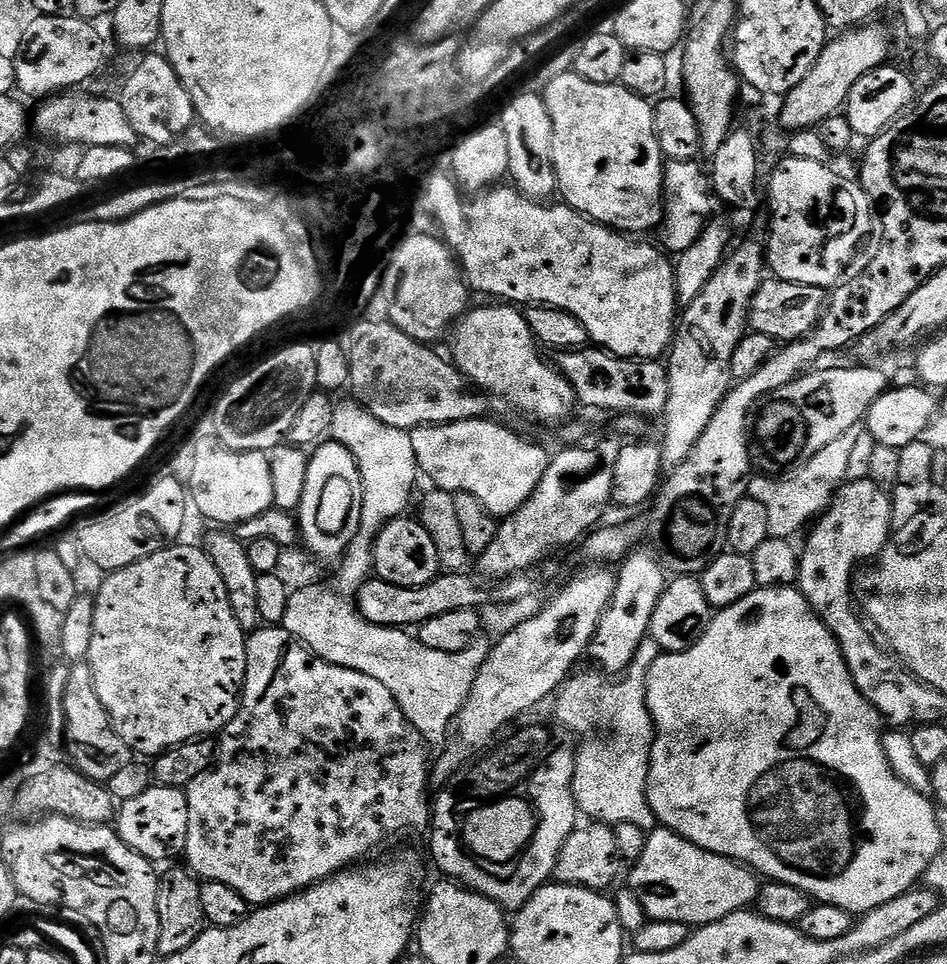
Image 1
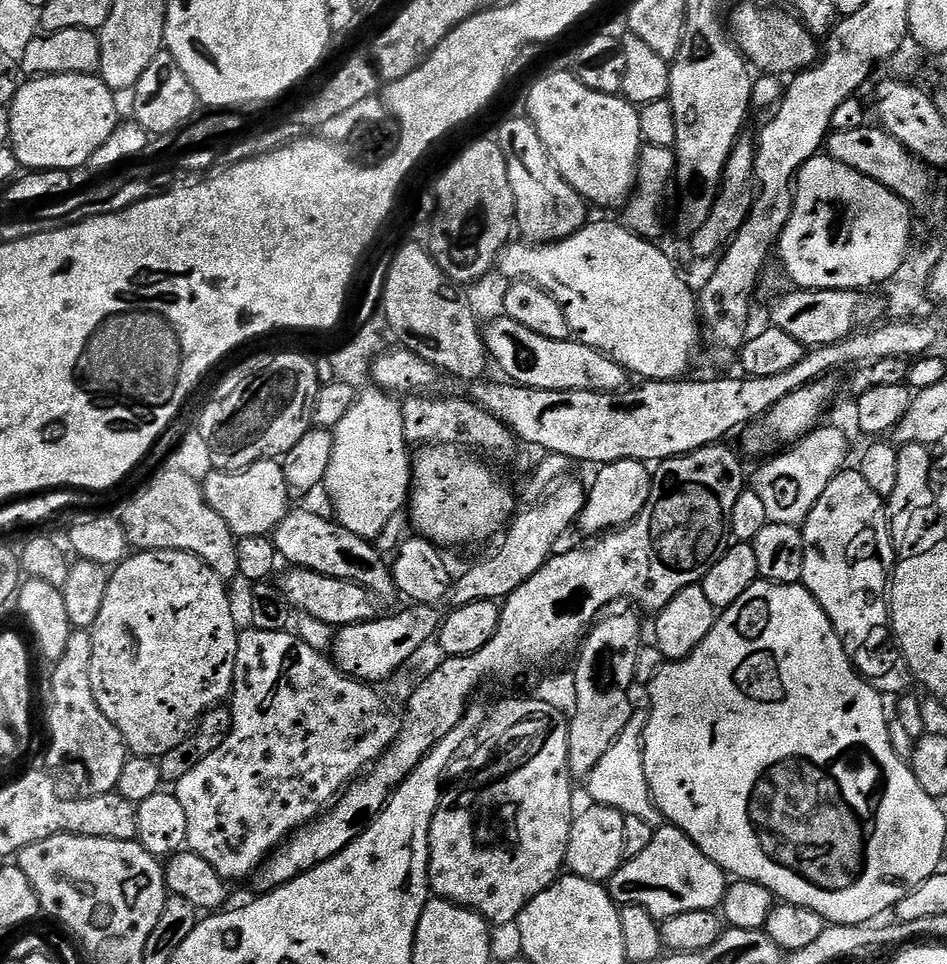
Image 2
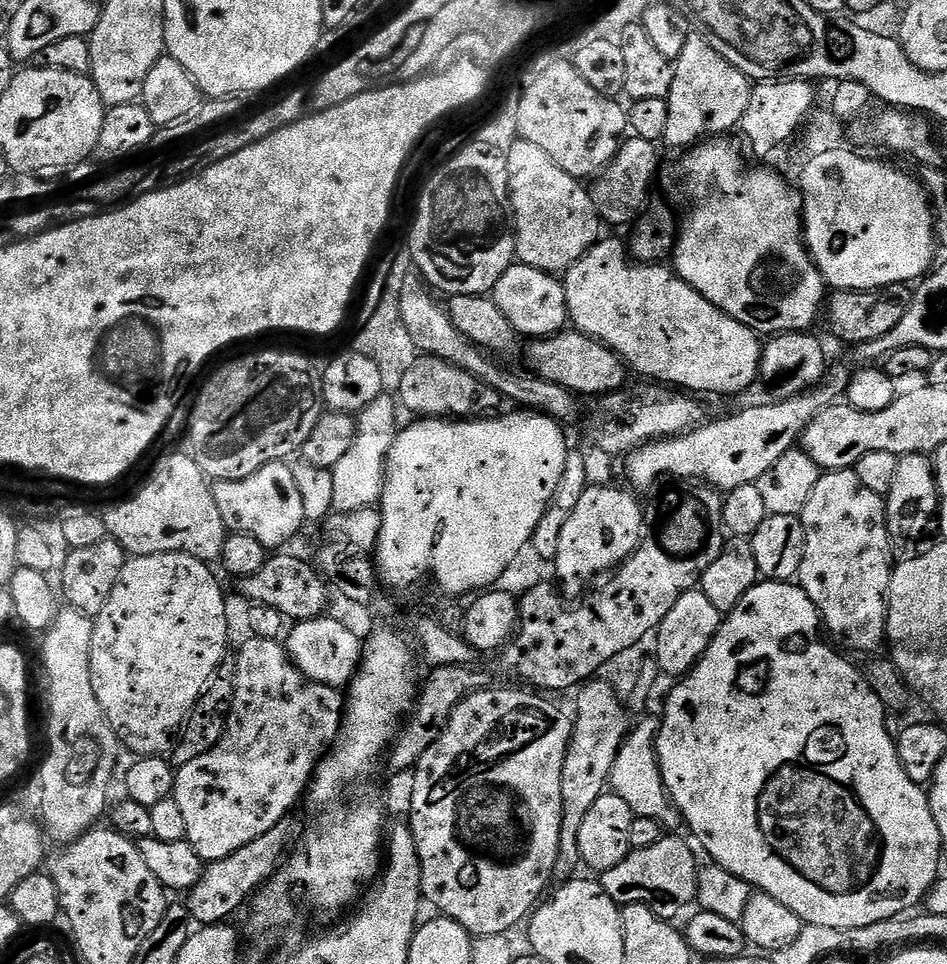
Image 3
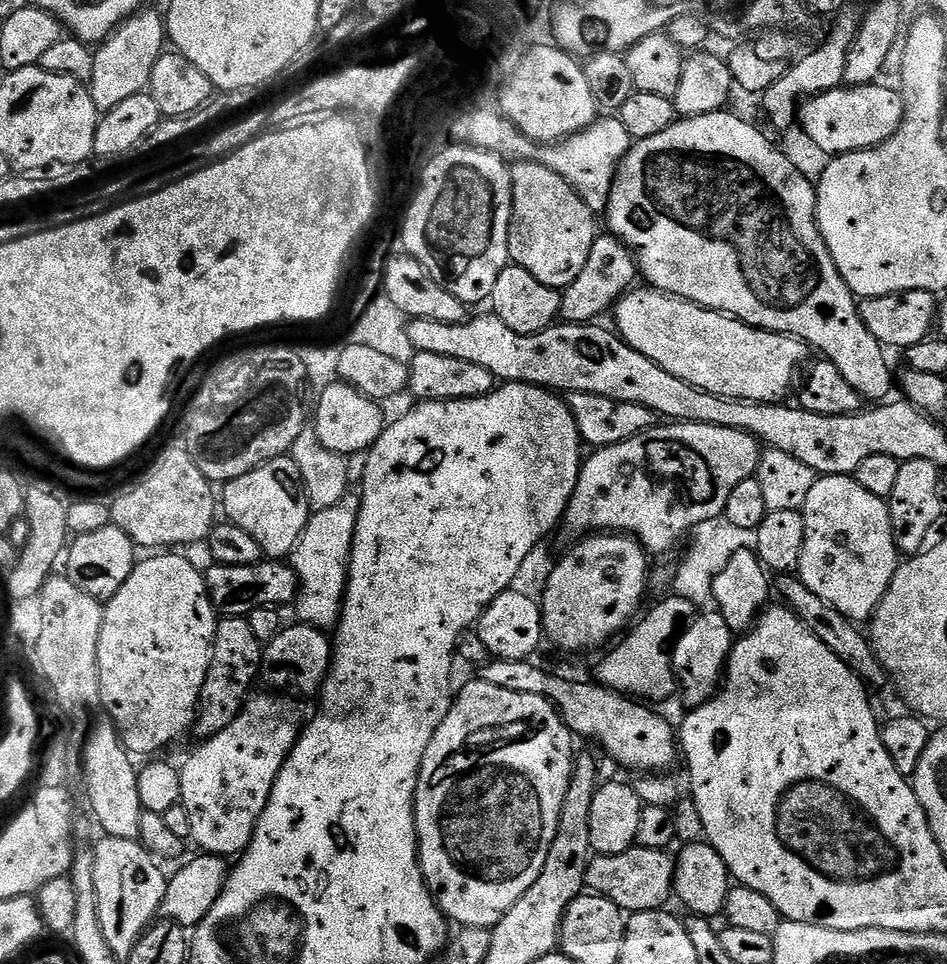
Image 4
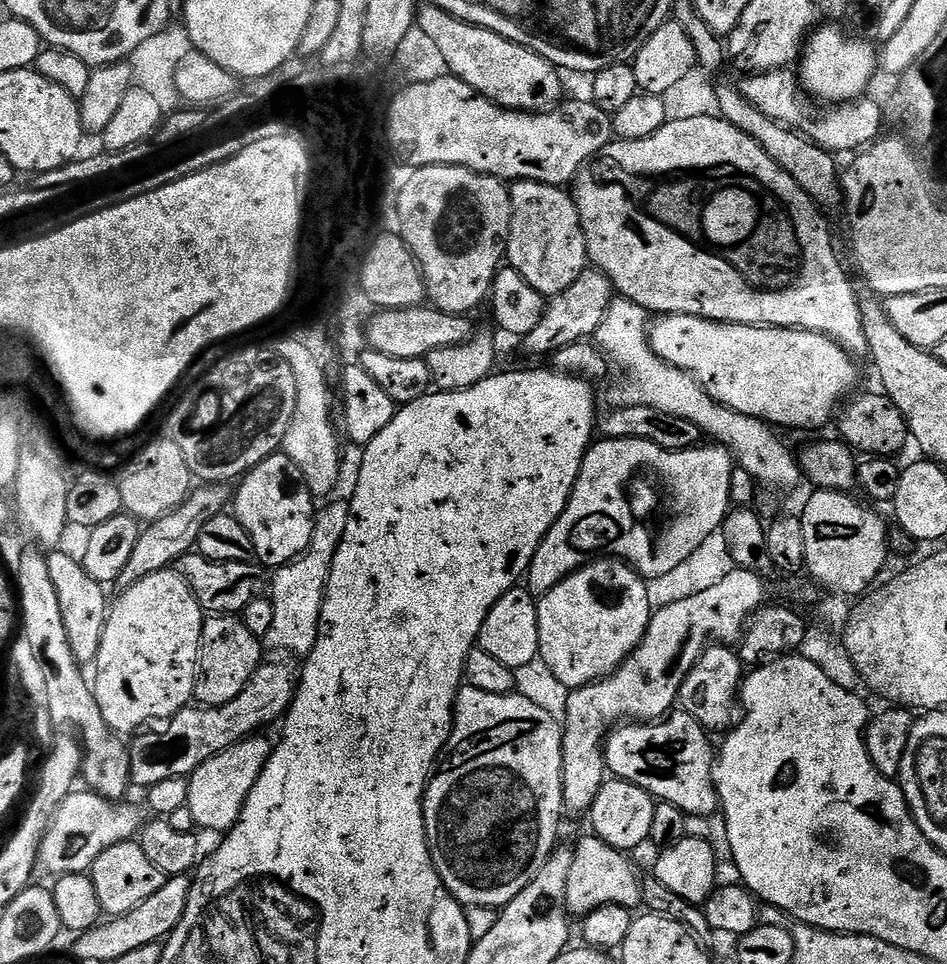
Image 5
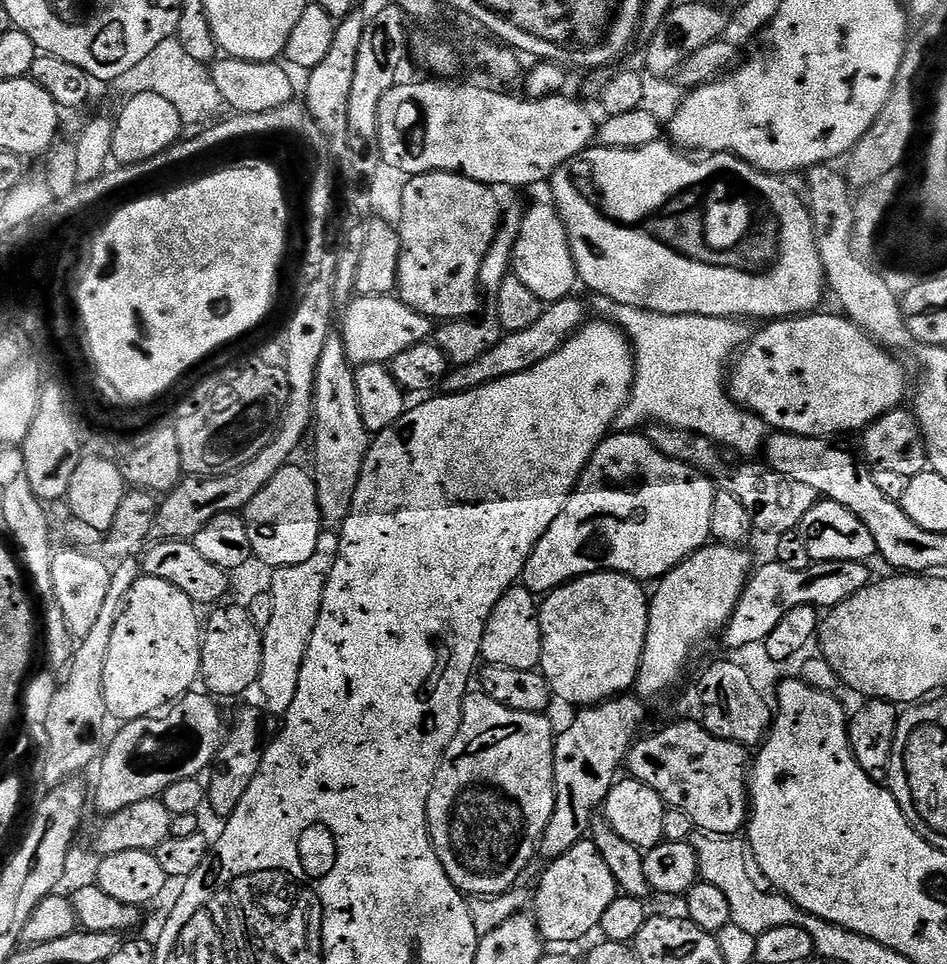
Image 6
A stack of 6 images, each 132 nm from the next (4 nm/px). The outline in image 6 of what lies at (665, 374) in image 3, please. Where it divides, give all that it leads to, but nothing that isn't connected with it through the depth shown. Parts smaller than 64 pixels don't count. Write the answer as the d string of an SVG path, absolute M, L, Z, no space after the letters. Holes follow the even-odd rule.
M805 314L765 323L731 365L726 387L732 399L761 416L769 429L793 432L796 436L840 438L843 432L859 433L882 414L901 407L909 395L908 376L891 351L877 344L847 316L820 315Z

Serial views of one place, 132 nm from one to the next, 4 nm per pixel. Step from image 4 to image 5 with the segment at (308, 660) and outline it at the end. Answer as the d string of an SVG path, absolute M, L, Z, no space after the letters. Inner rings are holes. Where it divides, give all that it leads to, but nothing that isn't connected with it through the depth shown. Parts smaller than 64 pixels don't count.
M264 662L234 702L226 702L220 708L183 708L161 727L164 728L161 732L145 731L137 735L133 739L137 740L127 749L131 783L141 784L141 789L147 790L158 782L166 782L166 778L191 776L202 762L214 758L240 740L247 740L276 719L277 723L292 704L297 683L297 673L292 673L286 665Z

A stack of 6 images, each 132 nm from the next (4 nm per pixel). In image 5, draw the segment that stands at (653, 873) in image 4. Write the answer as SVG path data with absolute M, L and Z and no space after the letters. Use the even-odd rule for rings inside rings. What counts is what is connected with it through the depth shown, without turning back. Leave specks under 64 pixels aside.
M587 834L574 844L570 876L566 882L566 908L573 917L589 916L607 904L617 904L629 910L639 909L642 904L640 894L641 877L636 877L627 855L611 848L595 834Z

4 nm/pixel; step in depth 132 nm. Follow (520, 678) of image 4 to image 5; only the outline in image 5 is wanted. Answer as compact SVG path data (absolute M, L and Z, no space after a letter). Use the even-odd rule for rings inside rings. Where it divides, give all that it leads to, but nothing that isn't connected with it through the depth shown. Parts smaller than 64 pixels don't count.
M683 710L673 711L671 714L664 717L662 720L655 722L628 722L623 726L617 726L608 733L604 742L604 762L607 771L611 773L617 780L625 780L634 786L638 786L642 790L646 790L659 803L669 804L670 806L678 806L678 810L684 812L685 817L692 818L692 816L712 816L717 815L718 801L716 798L716 788L712 784L712 766L714 763L714 744L711 744L709 733L703 728L699 722L692 717L689 712Z

